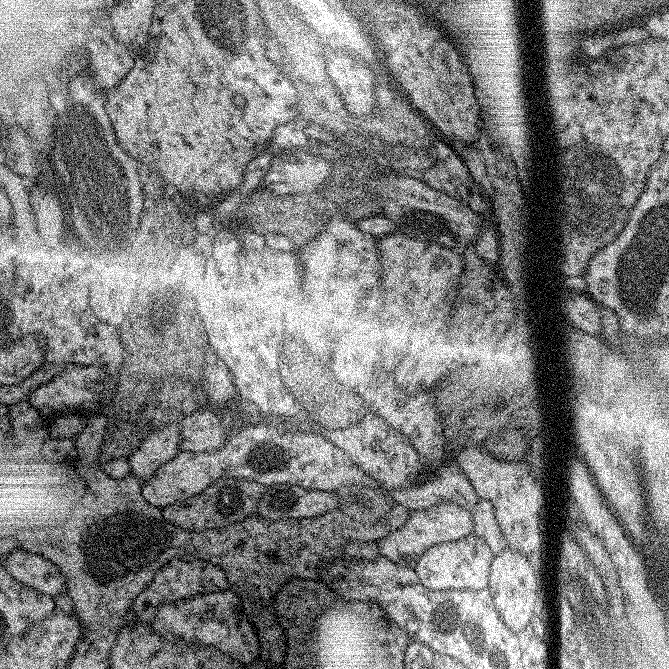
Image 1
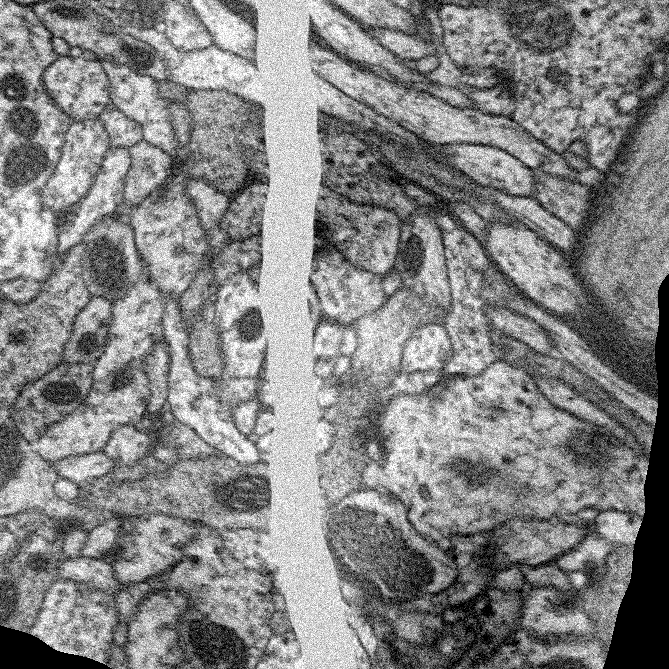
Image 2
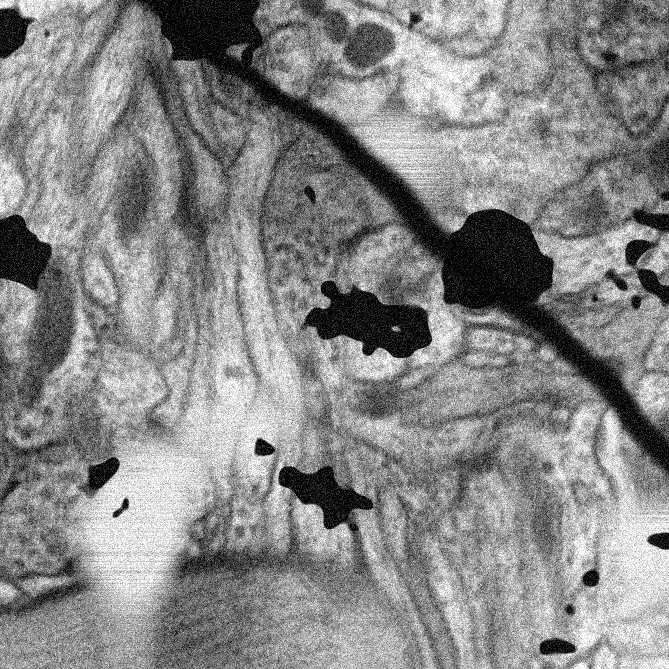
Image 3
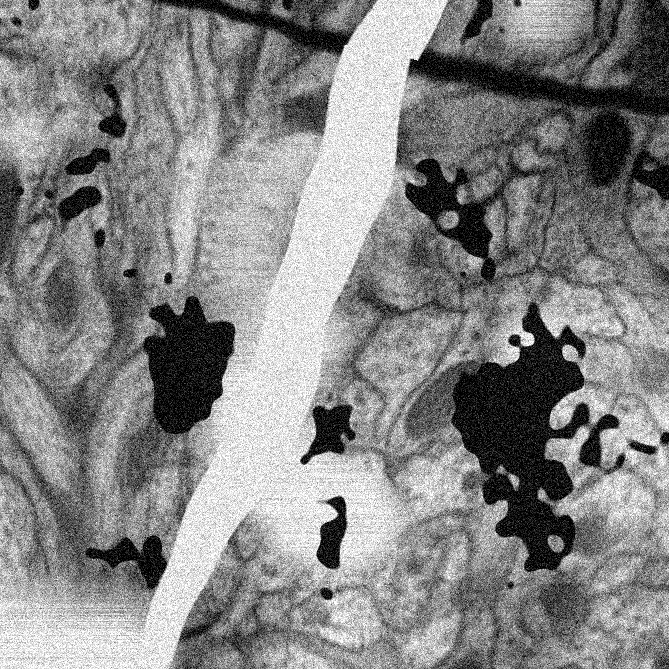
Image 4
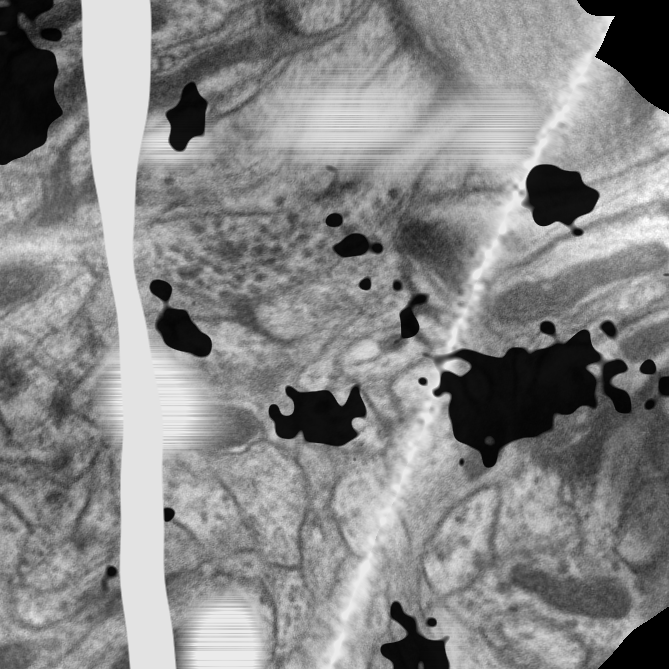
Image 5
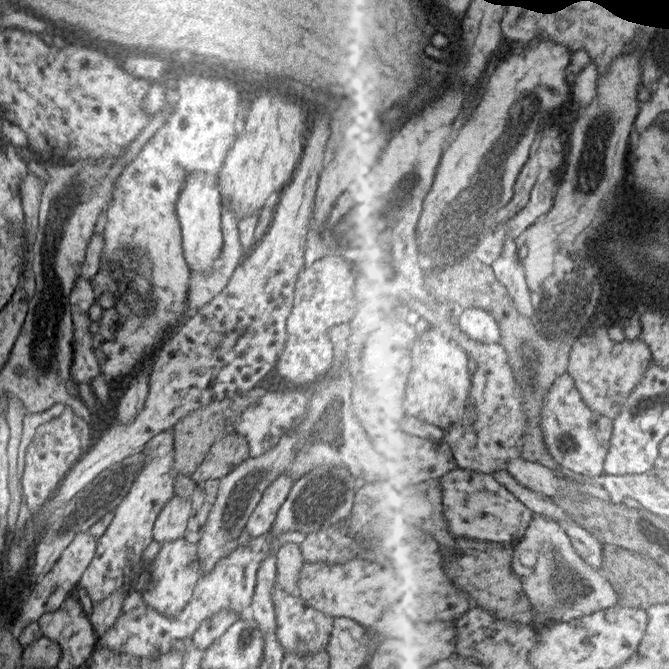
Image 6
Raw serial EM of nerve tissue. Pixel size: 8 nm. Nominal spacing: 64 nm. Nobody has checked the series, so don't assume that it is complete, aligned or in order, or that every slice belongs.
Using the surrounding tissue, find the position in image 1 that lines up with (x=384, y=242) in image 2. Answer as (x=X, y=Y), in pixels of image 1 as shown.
(x=414, y=255)

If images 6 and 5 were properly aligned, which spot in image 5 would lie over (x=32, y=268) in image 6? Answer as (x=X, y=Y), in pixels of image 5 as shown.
(x=184, y=62)

